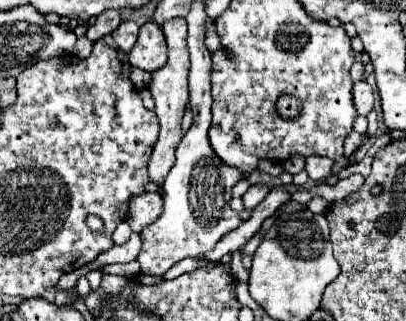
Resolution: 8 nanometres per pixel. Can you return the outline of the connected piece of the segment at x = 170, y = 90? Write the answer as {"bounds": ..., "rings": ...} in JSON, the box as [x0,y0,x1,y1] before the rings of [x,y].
{"bounds":[148,18,190,184],"rings":[[[176,18],[166,22],[162,26],[164,36],[166,36],[166,44],[168,48],[168,59],[166,64],[158,70],[152,72],[148,90],[152,92],[152,98],[156,102],[156,116],[160,118],[160,136],[158,142],[152,150],[152,158],[148,164],[148,172],[150,172],[150,180],[162,184],[166,174],[170,172],[170,168],[174,166],[174,150],[178,146],[178,142],[182,140],[182,132],[180,132],[180,122],[184,116],[184,108],[186,108],[186,78],[188,78],[188,68],[190,68],[190,56],[188,56],[188,46],[186,46],[186,20],[184,18]]]}

